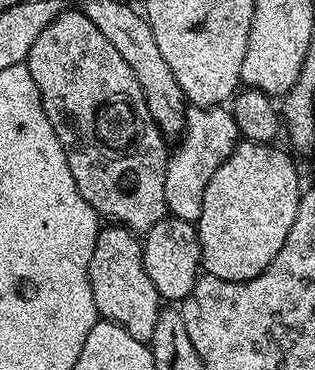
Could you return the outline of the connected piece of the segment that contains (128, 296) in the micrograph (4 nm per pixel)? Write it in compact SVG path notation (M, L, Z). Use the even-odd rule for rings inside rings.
M103 225L96 236L96 248L92 248L88 276L99 319L120 324L124 332L129 332L134 339L149 344L152 332L156 332L156 320L164 302L156 292L156 284L148 280L148 272L144 272L139 235L125 226Z

